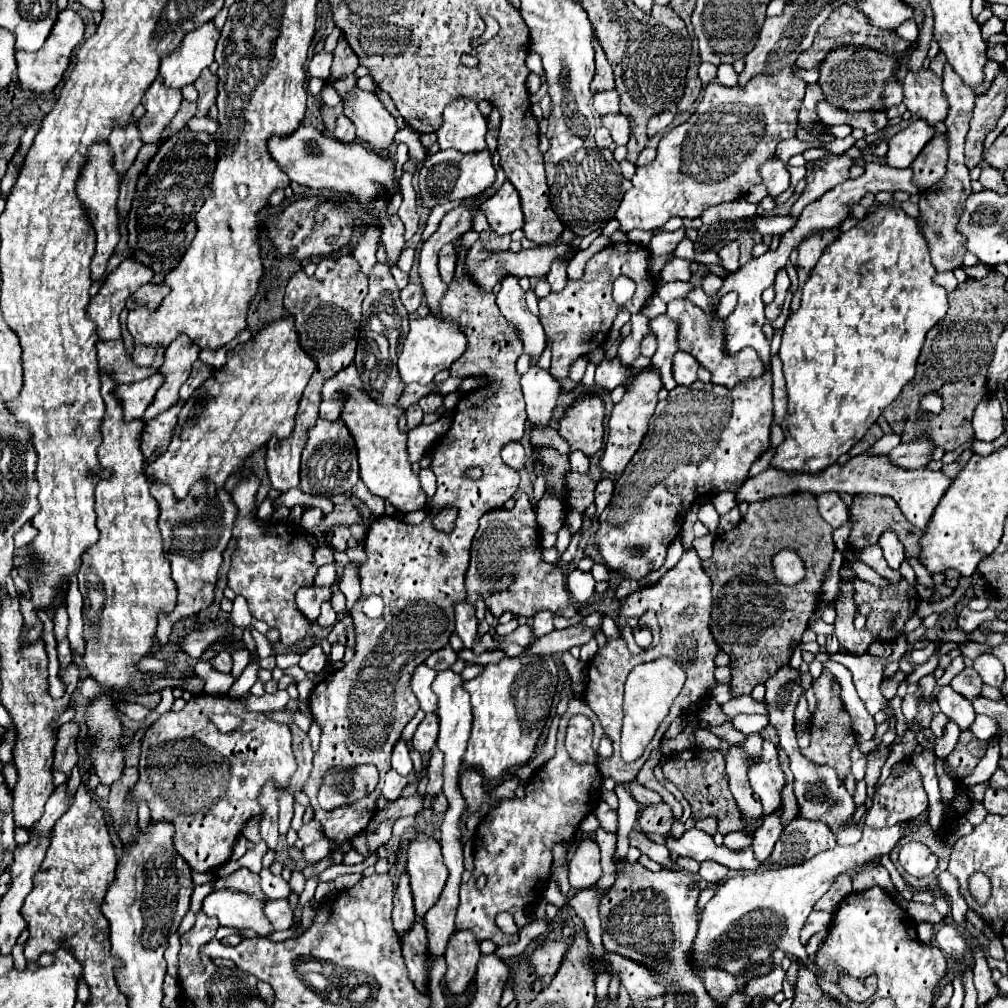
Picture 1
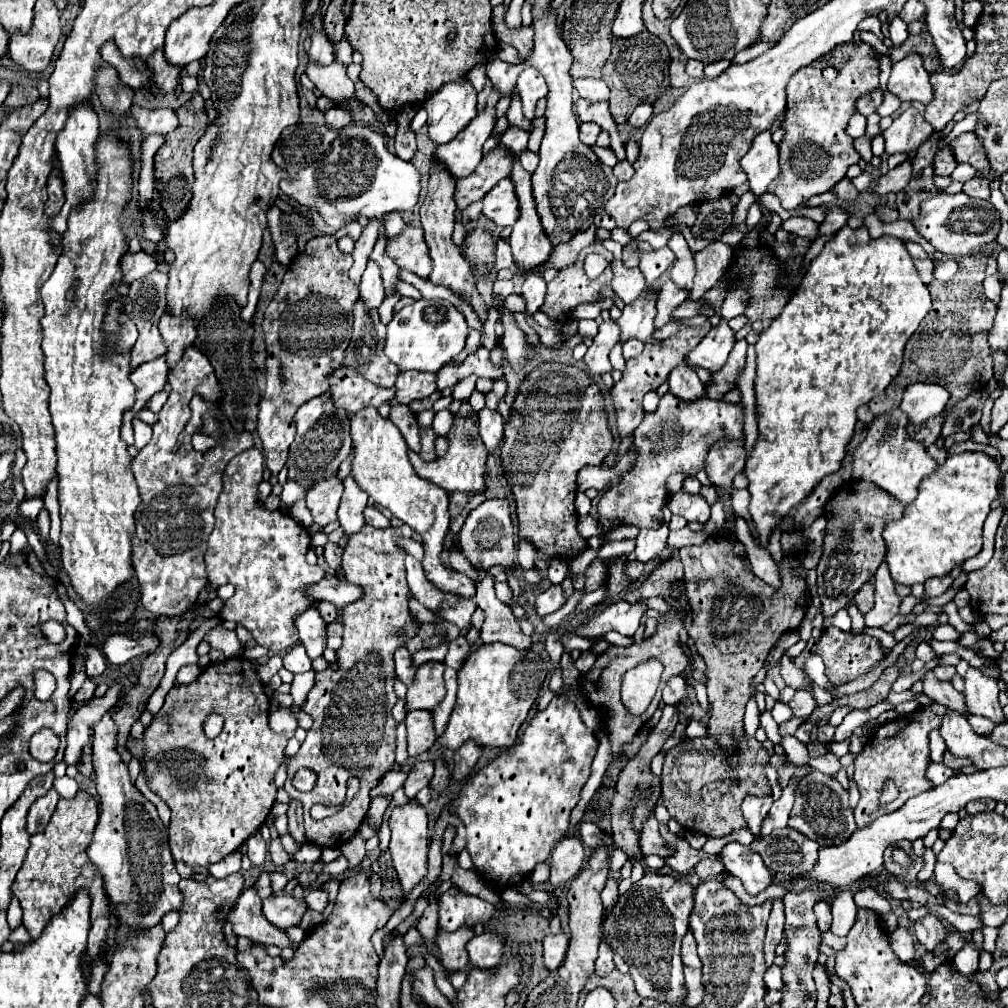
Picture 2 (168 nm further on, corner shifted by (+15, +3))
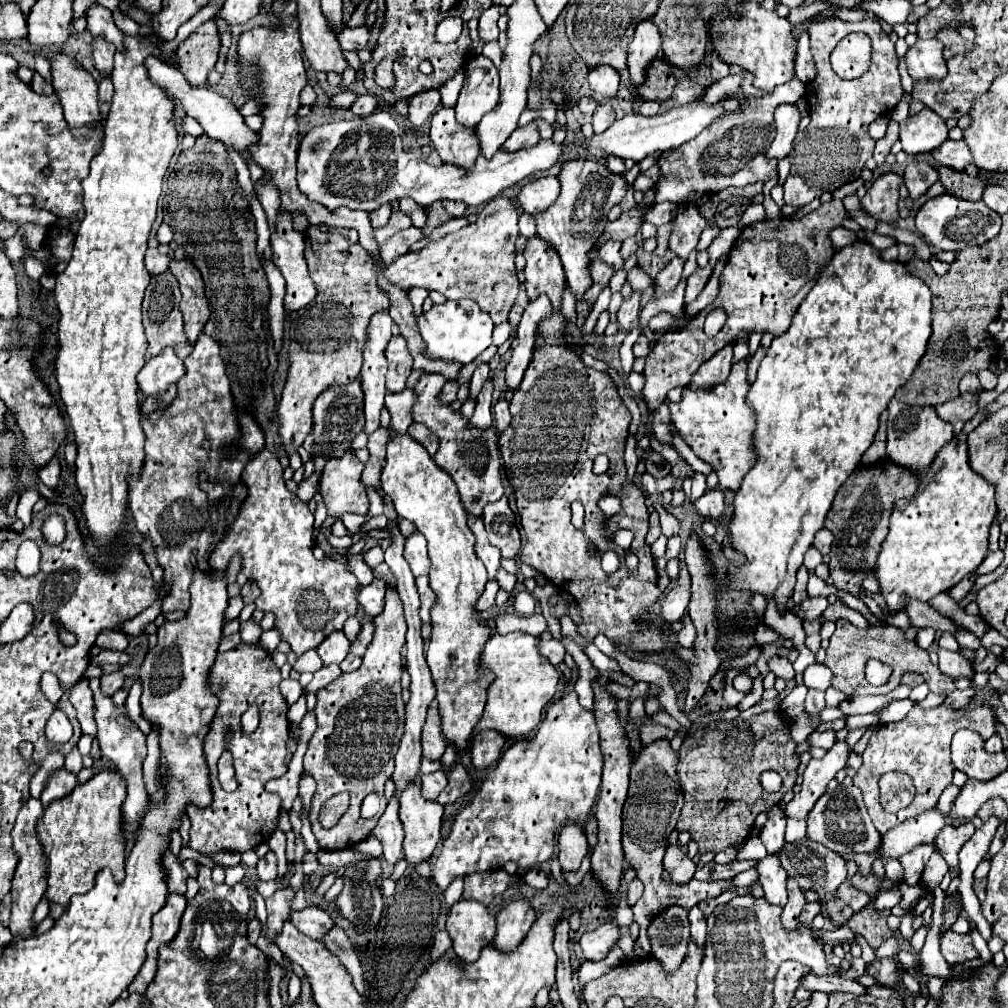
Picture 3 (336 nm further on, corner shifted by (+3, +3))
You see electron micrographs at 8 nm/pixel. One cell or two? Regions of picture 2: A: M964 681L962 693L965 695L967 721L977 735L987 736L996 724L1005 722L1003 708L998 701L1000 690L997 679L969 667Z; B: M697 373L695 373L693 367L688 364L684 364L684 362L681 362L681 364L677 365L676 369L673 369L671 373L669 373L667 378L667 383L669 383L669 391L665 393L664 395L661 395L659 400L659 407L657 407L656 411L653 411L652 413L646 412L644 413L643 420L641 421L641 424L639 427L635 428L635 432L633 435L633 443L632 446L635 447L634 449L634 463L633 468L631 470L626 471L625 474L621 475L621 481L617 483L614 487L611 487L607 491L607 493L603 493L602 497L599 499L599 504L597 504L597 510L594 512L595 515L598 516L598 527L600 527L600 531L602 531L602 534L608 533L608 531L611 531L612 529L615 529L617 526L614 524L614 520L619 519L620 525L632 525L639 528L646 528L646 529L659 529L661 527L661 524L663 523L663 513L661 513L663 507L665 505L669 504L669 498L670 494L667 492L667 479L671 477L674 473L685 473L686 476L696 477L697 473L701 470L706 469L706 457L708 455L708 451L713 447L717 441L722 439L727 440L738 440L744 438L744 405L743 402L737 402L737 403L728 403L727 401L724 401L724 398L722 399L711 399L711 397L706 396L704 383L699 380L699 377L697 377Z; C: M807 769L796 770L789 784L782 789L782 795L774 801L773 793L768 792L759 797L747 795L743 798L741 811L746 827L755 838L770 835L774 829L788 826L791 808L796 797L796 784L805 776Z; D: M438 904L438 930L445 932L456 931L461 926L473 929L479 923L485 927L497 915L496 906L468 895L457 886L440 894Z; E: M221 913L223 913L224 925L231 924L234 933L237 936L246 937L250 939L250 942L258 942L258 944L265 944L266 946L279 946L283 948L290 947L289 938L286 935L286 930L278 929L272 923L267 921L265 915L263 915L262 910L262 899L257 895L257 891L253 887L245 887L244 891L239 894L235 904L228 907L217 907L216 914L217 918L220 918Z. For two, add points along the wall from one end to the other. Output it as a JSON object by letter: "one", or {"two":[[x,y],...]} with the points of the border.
{"A":{"two":[[967,714],[987,716],[995,724]]},"B":{"two":[[669,390],[674,395],[686,400],[691,400],[702,394],[705,395]]},"C":{"two":[[774,801],[761,821],[758,837]]},"D":"one","E":"one"}

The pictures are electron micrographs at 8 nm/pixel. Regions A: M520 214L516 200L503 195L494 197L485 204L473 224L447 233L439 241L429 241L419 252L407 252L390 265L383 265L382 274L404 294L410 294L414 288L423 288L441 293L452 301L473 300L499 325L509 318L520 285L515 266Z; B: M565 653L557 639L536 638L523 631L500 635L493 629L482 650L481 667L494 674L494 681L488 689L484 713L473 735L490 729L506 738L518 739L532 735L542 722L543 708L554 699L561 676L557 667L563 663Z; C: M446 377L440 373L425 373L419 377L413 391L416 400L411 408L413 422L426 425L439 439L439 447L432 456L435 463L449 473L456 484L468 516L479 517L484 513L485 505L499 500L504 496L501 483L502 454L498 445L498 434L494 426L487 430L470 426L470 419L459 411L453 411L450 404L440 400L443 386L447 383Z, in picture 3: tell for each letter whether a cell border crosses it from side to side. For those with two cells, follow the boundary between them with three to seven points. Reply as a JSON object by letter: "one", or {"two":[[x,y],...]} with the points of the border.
{"A":"one","B":{"two":[[538,638],[538,650],[556,668]]},"C":"one"}

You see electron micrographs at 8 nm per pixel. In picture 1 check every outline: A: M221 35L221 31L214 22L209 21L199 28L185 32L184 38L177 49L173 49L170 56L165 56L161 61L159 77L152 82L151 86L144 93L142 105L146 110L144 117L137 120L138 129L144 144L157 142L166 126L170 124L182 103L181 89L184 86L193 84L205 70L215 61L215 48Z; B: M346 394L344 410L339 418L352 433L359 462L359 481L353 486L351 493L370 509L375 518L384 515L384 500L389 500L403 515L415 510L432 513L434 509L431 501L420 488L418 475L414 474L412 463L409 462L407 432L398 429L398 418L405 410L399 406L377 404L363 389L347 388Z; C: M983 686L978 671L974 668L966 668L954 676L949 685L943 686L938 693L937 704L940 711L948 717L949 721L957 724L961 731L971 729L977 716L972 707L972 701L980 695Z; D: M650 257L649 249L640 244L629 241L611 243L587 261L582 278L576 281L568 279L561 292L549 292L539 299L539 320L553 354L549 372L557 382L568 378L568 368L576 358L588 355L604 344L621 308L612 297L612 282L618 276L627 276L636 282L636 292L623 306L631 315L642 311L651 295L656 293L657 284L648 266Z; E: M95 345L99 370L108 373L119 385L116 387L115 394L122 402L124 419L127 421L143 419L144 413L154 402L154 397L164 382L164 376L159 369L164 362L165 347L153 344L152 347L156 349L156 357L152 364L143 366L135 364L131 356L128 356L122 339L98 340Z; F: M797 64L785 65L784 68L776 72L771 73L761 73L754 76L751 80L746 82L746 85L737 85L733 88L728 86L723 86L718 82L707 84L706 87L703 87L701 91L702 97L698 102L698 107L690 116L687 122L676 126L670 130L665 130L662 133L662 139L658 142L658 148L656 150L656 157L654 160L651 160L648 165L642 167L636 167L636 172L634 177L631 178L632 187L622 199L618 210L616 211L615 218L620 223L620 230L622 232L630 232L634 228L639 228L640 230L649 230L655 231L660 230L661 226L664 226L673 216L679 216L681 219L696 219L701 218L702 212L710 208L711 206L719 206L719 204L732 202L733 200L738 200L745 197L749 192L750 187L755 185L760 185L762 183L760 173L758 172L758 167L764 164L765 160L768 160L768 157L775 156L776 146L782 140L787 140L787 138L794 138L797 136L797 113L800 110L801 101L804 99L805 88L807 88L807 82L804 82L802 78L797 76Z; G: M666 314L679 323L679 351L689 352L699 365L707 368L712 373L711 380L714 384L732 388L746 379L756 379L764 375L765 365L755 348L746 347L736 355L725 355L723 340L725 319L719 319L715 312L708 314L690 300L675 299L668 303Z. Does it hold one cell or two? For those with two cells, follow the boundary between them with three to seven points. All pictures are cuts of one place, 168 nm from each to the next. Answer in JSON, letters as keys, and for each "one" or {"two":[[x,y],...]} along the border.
{"A":{"two":[[160,75],[168,87],[180,89]]},"B":{"two":[[360,478],[372,493],[383,500]]},"C":{"two":[[949,685],[951,689],[970,701]]},"D":"one","E":{"two":[[158,372],[156,371],[132,383],[119,385]]},"F":"one","G":"one"}

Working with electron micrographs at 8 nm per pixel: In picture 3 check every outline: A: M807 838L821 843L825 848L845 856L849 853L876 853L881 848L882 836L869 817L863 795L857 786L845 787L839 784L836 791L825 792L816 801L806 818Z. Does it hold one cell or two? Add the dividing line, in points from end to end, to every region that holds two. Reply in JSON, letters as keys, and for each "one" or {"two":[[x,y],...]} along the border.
{"A":"one"}

